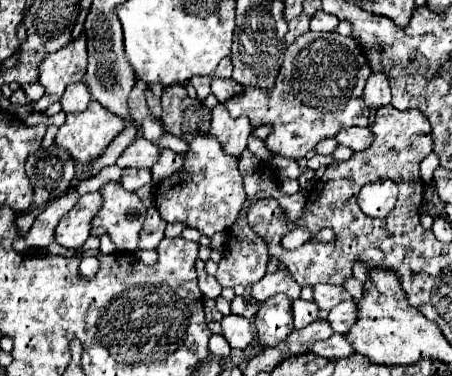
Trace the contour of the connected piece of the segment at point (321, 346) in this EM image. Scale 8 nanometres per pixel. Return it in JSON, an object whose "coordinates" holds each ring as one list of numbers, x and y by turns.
{"coordinates":[[334,333,330,339,316,341,316,345,312,345,312,353,326,359,342,359,342,357,348,357,352,351,354,349,348,343,346,335,340,335,340,333]]}

